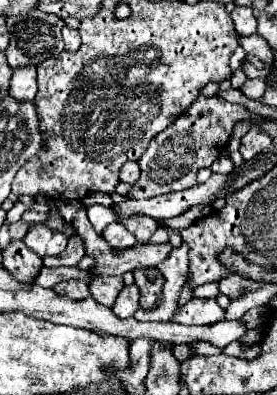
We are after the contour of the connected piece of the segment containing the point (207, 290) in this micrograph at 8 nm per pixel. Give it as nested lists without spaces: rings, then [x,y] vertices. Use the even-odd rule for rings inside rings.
[[[211,282],[200,285],[192,291],[193,297],[197,298],[216,298],[218,293],[218,282]]]

